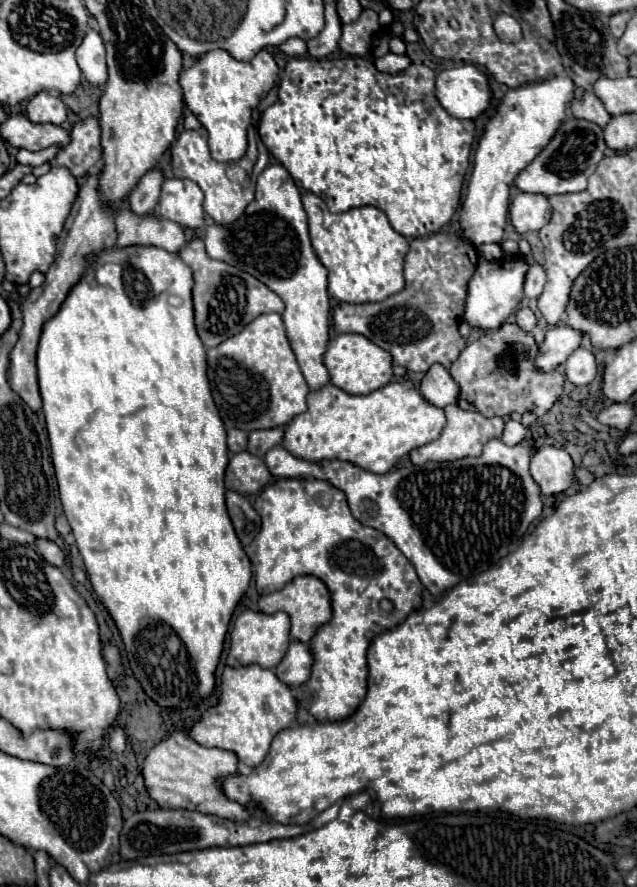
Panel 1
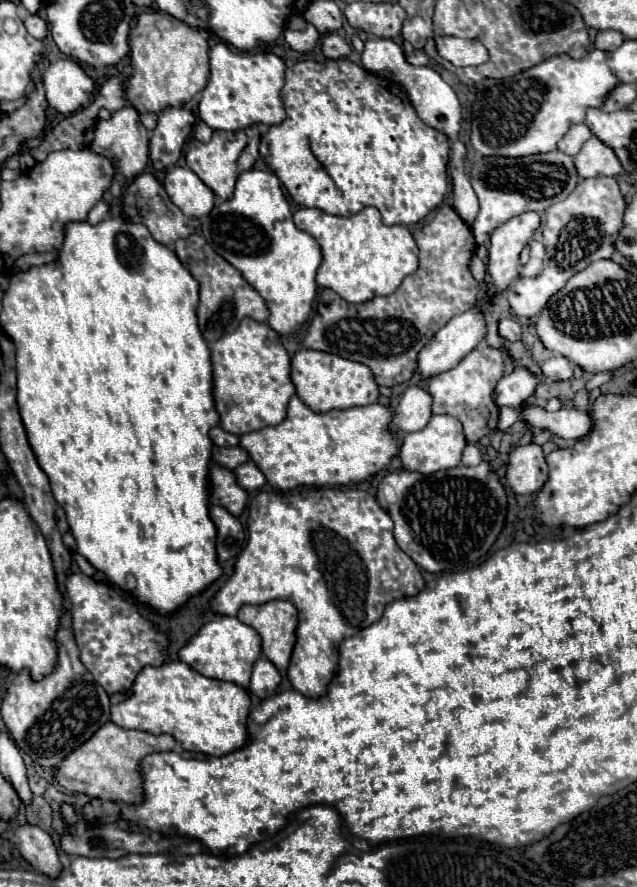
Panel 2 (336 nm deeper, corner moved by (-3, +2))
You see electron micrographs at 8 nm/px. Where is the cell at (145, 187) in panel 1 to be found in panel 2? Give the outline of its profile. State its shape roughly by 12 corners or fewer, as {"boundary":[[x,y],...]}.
{"boundary":[[165,108],[151,132],[149,156],[163,172],[177,164],[195,116]]}

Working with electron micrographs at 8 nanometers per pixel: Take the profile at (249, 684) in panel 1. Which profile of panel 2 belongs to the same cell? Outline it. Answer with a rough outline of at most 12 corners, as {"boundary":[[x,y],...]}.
{"boundary":[[183,662],[111,696],[117,726],[217,758],[249,742],[249,690]]}

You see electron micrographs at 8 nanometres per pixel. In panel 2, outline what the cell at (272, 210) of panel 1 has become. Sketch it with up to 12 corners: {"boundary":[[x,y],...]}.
{"boundary":[[243,172],[207,244],[291,336],[317,298],[319,244],[273,172]]}

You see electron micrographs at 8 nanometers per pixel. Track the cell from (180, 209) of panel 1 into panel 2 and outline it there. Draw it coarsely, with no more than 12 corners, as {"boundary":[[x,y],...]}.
{"boundary":[[171,168],[163,186],[189,218],[207,216],[215,194],[189,168]]}

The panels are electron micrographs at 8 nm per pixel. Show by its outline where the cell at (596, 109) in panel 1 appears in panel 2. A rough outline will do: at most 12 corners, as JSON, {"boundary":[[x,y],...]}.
{"boundary":[[573,124],[557,144],[561,152],[577,156],[591,138],[587,124]]}

